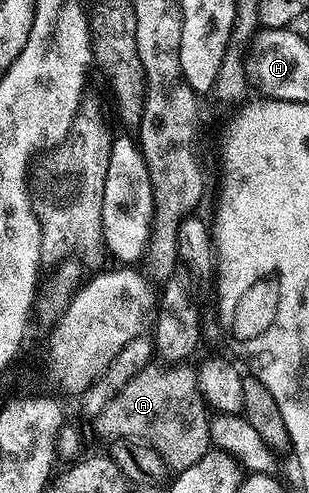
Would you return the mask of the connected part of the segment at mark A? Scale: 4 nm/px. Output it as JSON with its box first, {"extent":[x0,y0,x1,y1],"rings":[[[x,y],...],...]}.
{"extent":[93,363,212,471],"rings":[[[152,363],[142,369],[94,418],[93,425],[104,439],[147,437],[159,457],[172,471],[188,469],[212,448],[209,406],[199,390],[199,375],[187,363]]]}

